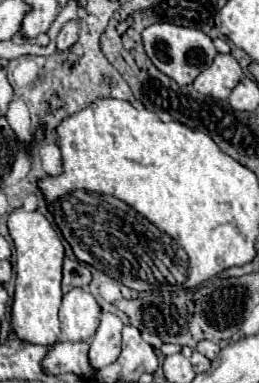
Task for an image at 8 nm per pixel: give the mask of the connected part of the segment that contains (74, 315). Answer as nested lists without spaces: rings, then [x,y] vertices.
[[[74,287],[64,293],[60,307],[60,323],[62,337],[68,341],[86,341],[96,333],[100,323],[100,305],[88,289]]]

